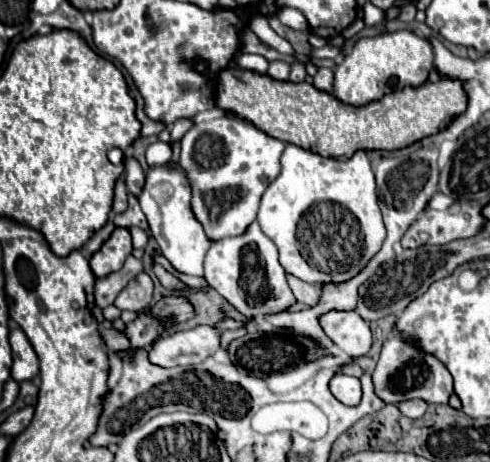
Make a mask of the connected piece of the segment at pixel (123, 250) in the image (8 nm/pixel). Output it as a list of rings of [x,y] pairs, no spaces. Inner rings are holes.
[[[117,227],[109,241],[105,241],[105,245],[101,245],[101,249],[97,253],[91,255],[89,265],[95,273],[95,277],[105,277],[113,271],[119,271],[125,257],[131,255],[133,247],[131,247],[131,235],[127,229]]]

